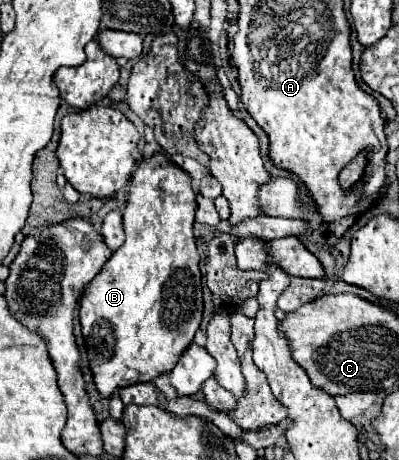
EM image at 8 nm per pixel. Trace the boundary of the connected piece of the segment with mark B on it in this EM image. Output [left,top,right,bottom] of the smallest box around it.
[80,152,202,396]

